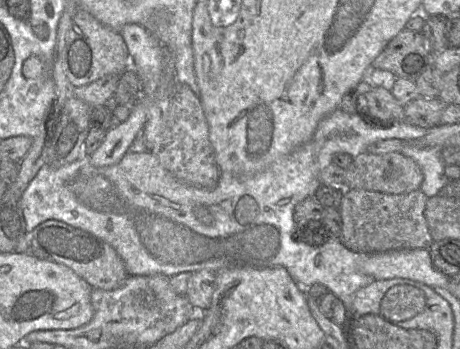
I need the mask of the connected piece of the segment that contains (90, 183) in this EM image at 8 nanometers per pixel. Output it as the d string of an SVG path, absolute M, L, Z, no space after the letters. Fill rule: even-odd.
M338 108L330 114L328 114L327 116L325 116L318 123L312 138L307 143L299 146L291 153L275 160L266 169L254 175L241 177L235 176L229 172L220 172L219 180L216 186L213 188L203 188L183 182L180 179L176 178L174 175L172 175L170 172L168 172L165 168L163 168L157 156L151 153L150 151L147 151L146 143L144 140L144 132L142 129L137 134L135 140L130 146L129 152L127 152L121 159L121 161L115 165L107 167L95 167L91 164L87 156L83 156L80 159L60 168L53 168L47 164L44 164L38 171L37 175L30 181L29 185L20 197L20 206L22 208L25 220L25 229L26 232L30 232L39 224L47 220L53 219L62 221L73 227L87 231L95 235L96 237L102 239L116 250L118 255L123 260L129 275L150 276L155 274L161 274L164 276L172 277L179 273L195 272L200 270L207 270L216 273L221 269L230 268L269 268L282 266L286 268L286 270L292 276L292 278L304 288L308 288L313 284L322 284L326 286L330 293L336 295L344 303L347 310L348 319L348 313L350 312L350 306L352 304L355 292L369 285L375 279L357 270L357 259L359 254L347 249L342 244L339 238L330 236L330 238L323 245L320 246L312 246L310 243L306 243L308 241L302 236L300 229L299 232L296 232L293 214L295 206L297 204L299 204L307 198L314 198L316 191L321 186L319 174L322 169L331 164L332 157L335 154L348 154L354 158L361 153L366 153L368 146L375 142L389 139L412 140L420 138L426 132L426 129L415 126L406 120L399 123L386 123L385 126L385 129L370 126L368 123L363 121L358 114L348 114L346 112L341 111Z

